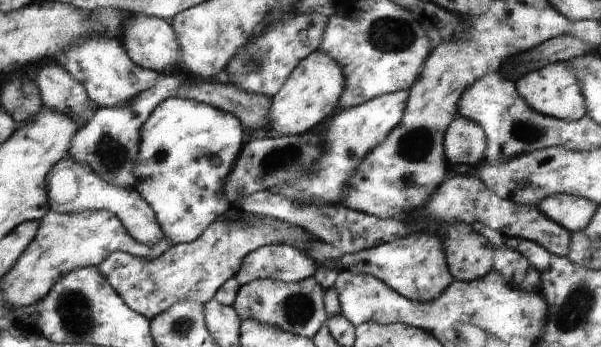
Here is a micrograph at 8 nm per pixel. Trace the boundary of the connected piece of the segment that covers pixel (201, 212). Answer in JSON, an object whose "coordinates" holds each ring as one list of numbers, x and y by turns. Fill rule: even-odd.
{"coordinates":[[176,96,164,99,143,123,142,142,134,169,137,177,134,189,154,209,163,235,172,244,195,242,217,218,230,209,225,197,225,187,231,176,230,171,235,167,238,153,243,152,242,145,244,129,235,115,194,100]]}

